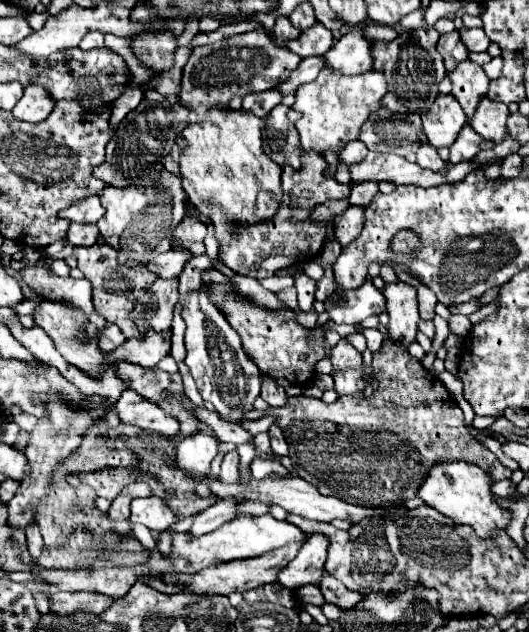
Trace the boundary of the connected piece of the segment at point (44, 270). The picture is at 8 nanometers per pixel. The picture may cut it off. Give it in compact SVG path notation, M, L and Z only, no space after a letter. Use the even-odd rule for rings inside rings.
M40 253L36 263L24 265L20 269L20 277L24 283L42 297L52 301L64 301L72 309L80 309L84 313L96 313L92 309L92 287L86 279L72 279L72 277L58 277L52 273L48 265L50 255Z

